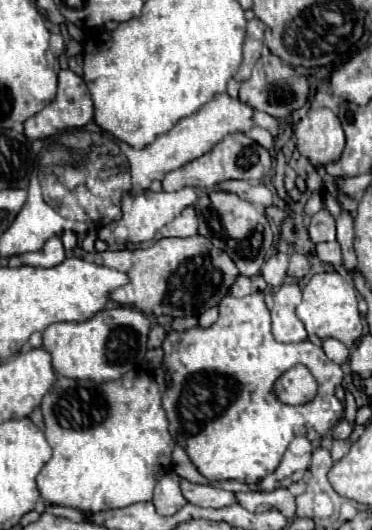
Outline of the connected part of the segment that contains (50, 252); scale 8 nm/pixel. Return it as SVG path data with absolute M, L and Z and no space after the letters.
M52 237L46 241L44 249L36 251L36 253L24 253L20 255L22 265L32 265L32 267L56 267L60 265L60 261L64 261L64 245L60 241L60 237Z

